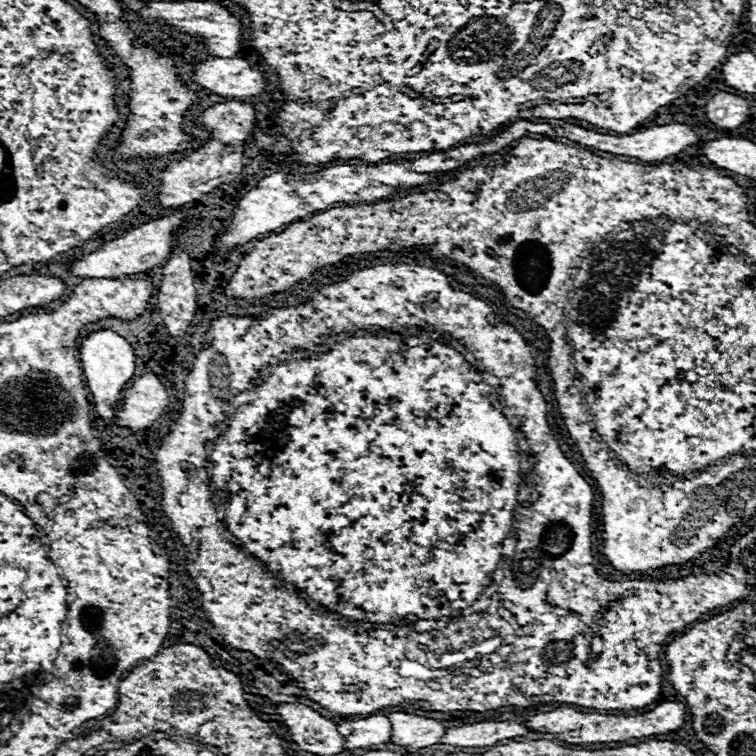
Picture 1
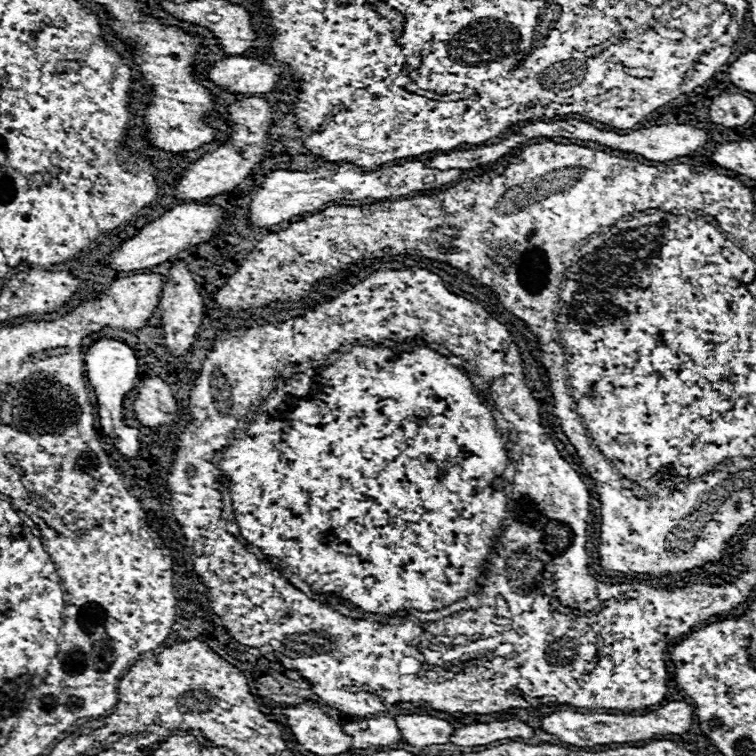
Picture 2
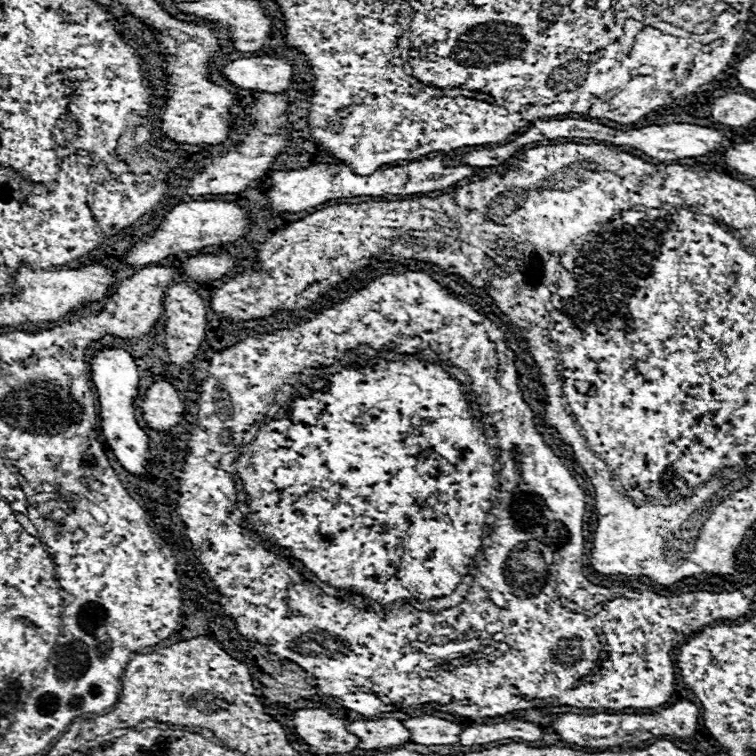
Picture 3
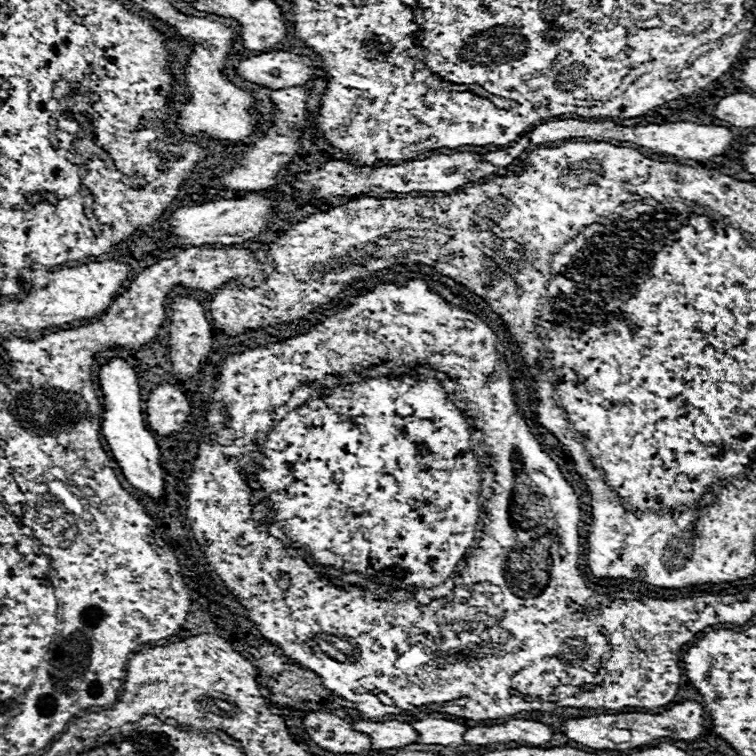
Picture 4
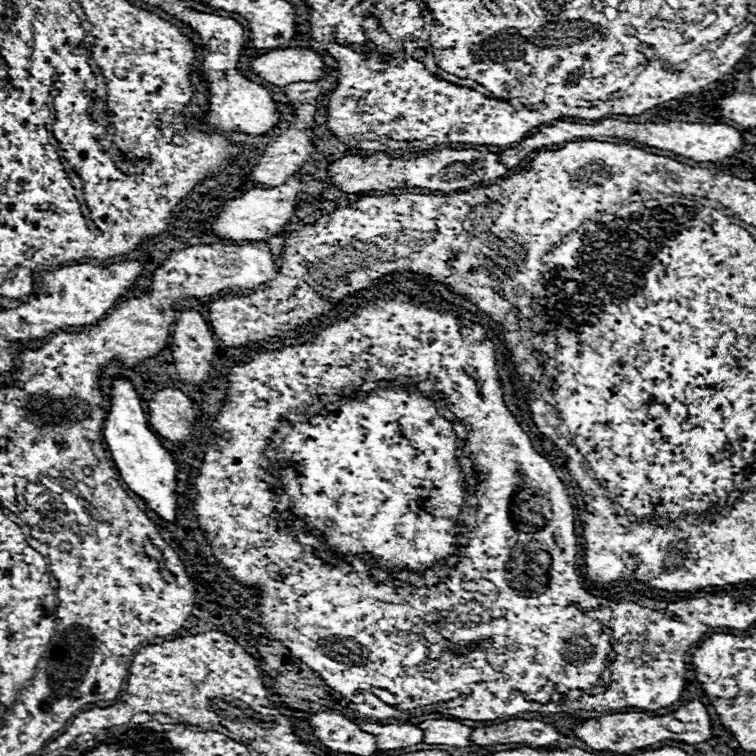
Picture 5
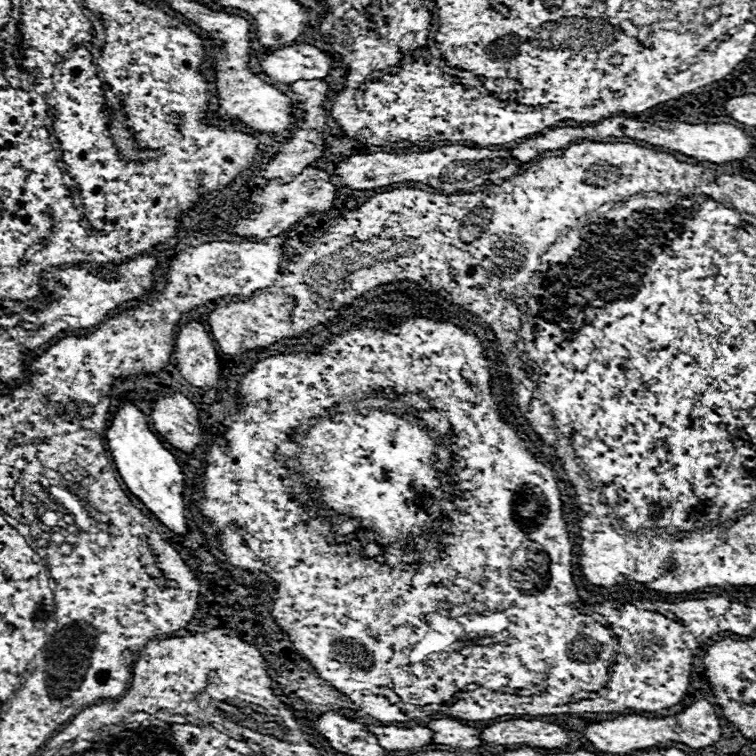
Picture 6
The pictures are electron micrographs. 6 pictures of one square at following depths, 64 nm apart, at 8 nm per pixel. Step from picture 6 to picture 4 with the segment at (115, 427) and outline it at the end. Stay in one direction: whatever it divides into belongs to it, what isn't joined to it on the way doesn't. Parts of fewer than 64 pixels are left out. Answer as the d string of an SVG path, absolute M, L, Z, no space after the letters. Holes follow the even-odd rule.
M112 358L100 368L98 380L104 392L102 436L108 442L114 460L118 462L118 466L122 468L122 474L134 488L148 494L154 502L162 502L166 470L160 464L162 452L158 448L158 442L144 424L144 414L140 408L142 400L140 400L140 390L138 390L134 368L124 358Z

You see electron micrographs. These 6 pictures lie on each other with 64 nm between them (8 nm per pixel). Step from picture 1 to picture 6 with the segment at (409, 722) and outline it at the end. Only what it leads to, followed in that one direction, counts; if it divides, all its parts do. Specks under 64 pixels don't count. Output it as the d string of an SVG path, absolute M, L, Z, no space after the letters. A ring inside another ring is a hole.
M442 718L442 720L430 720L426 724L434 732L434 744L448 744L452 748L470 750L476 746L482 746L482 728L464 726L454 718Z

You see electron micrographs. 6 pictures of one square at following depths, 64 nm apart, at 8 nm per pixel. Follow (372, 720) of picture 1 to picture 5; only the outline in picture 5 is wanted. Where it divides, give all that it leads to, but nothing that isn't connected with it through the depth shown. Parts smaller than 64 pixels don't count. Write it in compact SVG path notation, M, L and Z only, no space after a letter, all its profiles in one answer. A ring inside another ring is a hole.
M360 724L360 728L376 736L380 750L402 750L424 742L424 730L410 724Z

